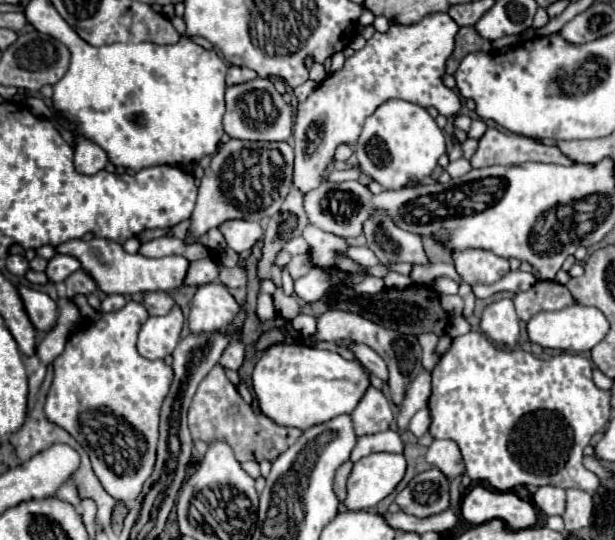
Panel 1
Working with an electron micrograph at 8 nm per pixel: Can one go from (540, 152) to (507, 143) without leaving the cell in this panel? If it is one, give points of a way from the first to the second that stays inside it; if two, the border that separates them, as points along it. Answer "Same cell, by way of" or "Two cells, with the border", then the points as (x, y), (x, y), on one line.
Same cell, by way of (523, 143)

